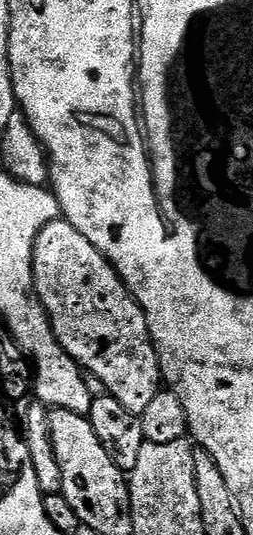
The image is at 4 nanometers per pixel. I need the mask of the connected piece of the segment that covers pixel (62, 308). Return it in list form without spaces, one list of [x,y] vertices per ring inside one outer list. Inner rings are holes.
[[[66,220],[46,223],[38,231],[34,243],[32,274],[36,280],[36,295],[51,320],[52,330],[59,345],[85,372],[101,379],[107,394],[118,399],[118,403],[121,403],[126,411],[136,416],[146,411],[147,404],[162,387],[160,361],[151,342],[145,313],[124,286],[124,280],[98,251],[98,247],[94,247],[94,243],[90,243],[90,239],[82,235],[82,231],[75,229]]]

